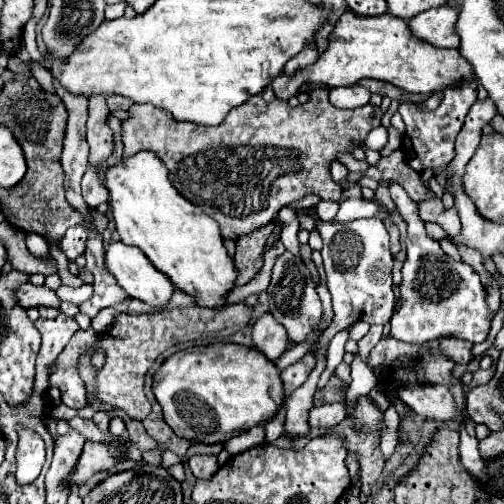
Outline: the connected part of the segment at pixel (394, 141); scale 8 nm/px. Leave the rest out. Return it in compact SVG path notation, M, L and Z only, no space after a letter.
M390 126L388 128L388 132L389 132L388 142L380 151L381 157L390 155L393 151L400 148L402 144L403 136L396 128Z

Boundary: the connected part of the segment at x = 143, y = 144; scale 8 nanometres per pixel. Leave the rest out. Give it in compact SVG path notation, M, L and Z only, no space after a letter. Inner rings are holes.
M315 88L309 92L309 100L295 108L289 108L287 100L275 98L265 102L261 94L251 96L241 108L233 108L229 116L219 126L195 126L191 122L175 122L165 110L153 104L133 104L129 108L129 118L121 122L125 156L139 150L153 150L169 168L169 178L173 186L195 206L199 206L207 216L217 220L221 236L225 240L239 240L247 232L255 232L265 224L275 220L275 214L305 194L315 194L321 200L341 200L341 186L331 178L331 164L339 154L353 154L365 140L365 136L381 126L383 112L379 106L365 104L353 110L337 108L329 102L329 88Z

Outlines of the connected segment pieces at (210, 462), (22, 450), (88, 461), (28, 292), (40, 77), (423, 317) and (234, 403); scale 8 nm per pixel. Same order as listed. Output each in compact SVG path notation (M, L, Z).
M201 454L201 456L191 456L187 460L187 466L195 474L195 478L211 478L219 470L219 460L217 456Z
M18 426L17 432L19 446L17 446L15 477L19 484L29 484L41 472L41 466L45 462L45 444L43 438L31 432L30 428Z
M85 442L81 460L77 464L75 474L71 476L71 484L83 484L87 478L91 478L95 472L111 468L117 462L117 454L123 452L123 448L109 446L109 444L95 444L95 442Z
M31 282L23 284L19 290L17 290L17 298L19 298L19 304L23 308L39 308L39 306L51 306L51 308L59 308L59 298L55 296L53 290L49 290L47 286L35 286Z
M39 63L31 64L31 70L33 77L43 86L43 90L47 90L47 92L55 92L55 88L53 88L53 78L51 78L51 74Z
M395 180L389 182L389 194L407 222L407 260L403 262L403 282L399 286L399 308L391 318L391 336L411 344L425 344L441 336L463 338L479 344L487 338L493 314L487 306L487 290L479 274L465 262L449 258L437 240L425 234L423 220L417 214L417 204Z
M265 312L253 324L253 342L261 352L241 344L219 342L179 350L159 366L153 374L153 394L163 408L165 422L177 436L187 440L197 438L203 444L227 442L277 414L283 398L283 382L273 362L287 350L287 332L271 312Z

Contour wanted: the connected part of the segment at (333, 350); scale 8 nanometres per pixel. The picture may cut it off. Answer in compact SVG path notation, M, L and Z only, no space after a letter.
M345 328L345 330L341 330L341 332L335 334L335 338L331 340L331 344L329 344L329 348L327 348L327 368L325 368L325 372L321 374L321 378L329 380L329 378L333 376L335 366L343 360L343 354L345 354L343 346L345 346L347 340L349 340L349 328Z

